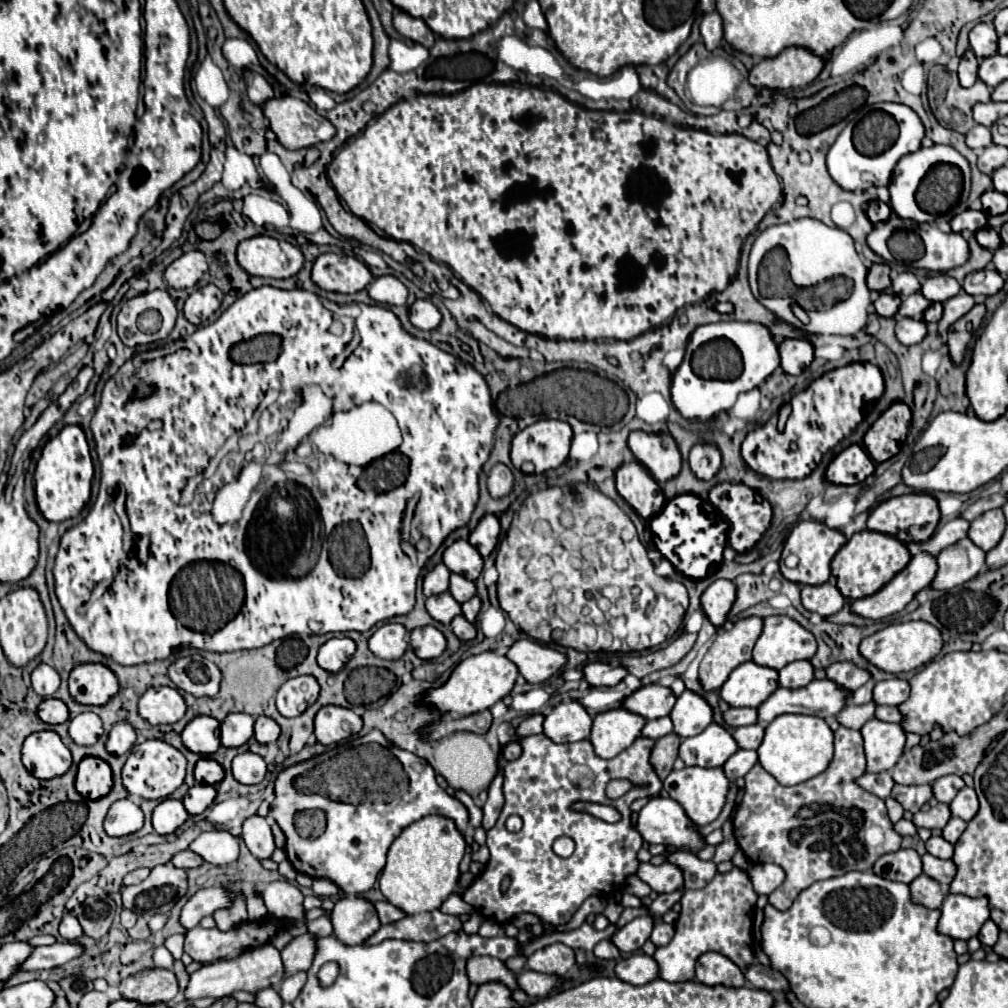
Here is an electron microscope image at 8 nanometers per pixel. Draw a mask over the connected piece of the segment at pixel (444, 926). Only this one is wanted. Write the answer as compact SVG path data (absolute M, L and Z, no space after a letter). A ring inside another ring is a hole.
M441 911L433 913L421 913L421 915L407 915L395 923L383 925L379 931L375 931L365 945L375 945L385 939L407 939L407 941L435 941L447 933L461 931L463 923L455 915L445 915Z

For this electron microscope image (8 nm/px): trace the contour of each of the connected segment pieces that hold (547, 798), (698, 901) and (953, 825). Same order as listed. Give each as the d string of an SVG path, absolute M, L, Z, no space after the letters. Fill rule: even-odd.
M531 735L519 743L523 747L523 755L505 765L505 785L503 785L505 805L503 805L503 811L501 811L495 827L487 831L487 847L491 849L491 861L483 869L483 873L477 875L477 879L463 891L461 899L465 903L469 903L477 913L481 913L487 919L497 921L497 923L509 921L519 913L533 913L545 923L561 925L561 923L567 923L571 919L571 915L581 907L581 903L587 897L591 897L591 895L607 897L607 895L611 895L613 889L619 889L623 885L627 875L635 873L635 869L639 865L637 851L641 849L643 839L631 827L631 821L629 821L631 809L629 807L635 799L657 797L659 791L663 789L659 777L655 777L655 773L651 773L651 763L649 763L649 755L651 755L655 741L645 739L645 737L637 737L631 747L627 747L625 751L621 751L613 759L595 757L589 741L557 745L551 739L547 739L545 735ZM611 779L627 779L629 783L633 783L633 789L629 789L619 799L609 799L605 795L605 787ZM573 801L593 801L593 803L611 805L621 813L621 819L617 823L605 823L605 821L595 819L587 813L571 811L569 805ZM507 813L517 813L523 819L523 829L519 833L509 833L505 829ZM561 835L567 835L575 841L575 851L567 859L553 853L553 841ZM503 877L509 877L509 881L511 881L507 893L501 893Z
M737 867L723 875L717 873L703 889L685 889L681 897L683 909L679 913L679 919L675 921L675 937L667 945L657 947L657 951L653 953L653 959L659 967L659 977L673 983L695 979L695 961L707 951L717 951L729 957L741 969L743 965L749 965L753 961L751 923L755 901L757 893L751 889L747 873Z
M951 817L951 819L947 821L947 825L943 827L943 839L949 841L951 845L955 845L957 839L961 837L961 833L963 833L965 827L967 827L967 823L965 823L963 819L959 819L959 817Z

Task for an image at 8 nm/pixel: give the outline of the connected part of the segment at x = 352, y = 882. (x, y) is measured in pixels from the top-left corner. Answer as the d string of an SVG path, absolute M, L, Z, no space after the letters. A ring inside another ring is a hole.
M393 747L393 749L395 749L395 757L401 761L401 765L409 777L409 789L401 799L393 799L389 803L373 801L373 803L351 805L351 803L333 801L329 797L321 797L321 795L295 793L293 785L295 777L315 767L319 755L279 772L274 780L275 800L269 807L269 817L275 819L275 823L285 833L285 839L287 839L285 853L297 873L309 875L313 879L327 877L339 889L343 889L347 895L361 895L375 885L377 875L385 867L385 857L387 857L391 843L401 835L401 831L407 825L411 825L427 815L441 815L441 817L451 819L455 823L455 827L459 829L459 833L463 833L467 829L469 813L467 813L465 805L459 803L459 799L447 795L437 785L433 767L425 759L421 759L409 751L403 751L397 747ZM303 809L321 809L327 815L327 831L321 837L307 841L297 835L297 831L293 827L293 815Z

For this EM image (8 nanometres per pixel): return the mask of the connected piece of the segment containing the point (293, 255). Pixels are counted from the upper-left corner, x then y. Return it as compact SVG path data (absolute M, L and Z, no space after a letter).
M257 235L239 243L237 263L255 277L287 279L303 267L303 253L287 241Z

